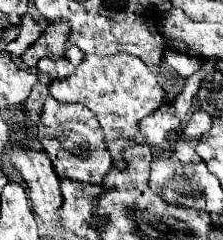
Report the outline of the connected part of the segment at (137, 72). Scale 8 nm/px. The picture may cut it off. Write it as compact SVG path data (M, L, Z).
M119 52L117 56L87 56L77 72L65 80L55 80L49 84L49 94L57 100L57 86L65 88L65 102L79 102L87 106L99 120L105 130L105 142L113 156L113 164L117 170L125 170L127 162L123 160L123 152L137 144L153 146L139 132L139 122L155 114L165 104L165 90L159 84L159 78L137 60L137 56L129 56L127 52Z

